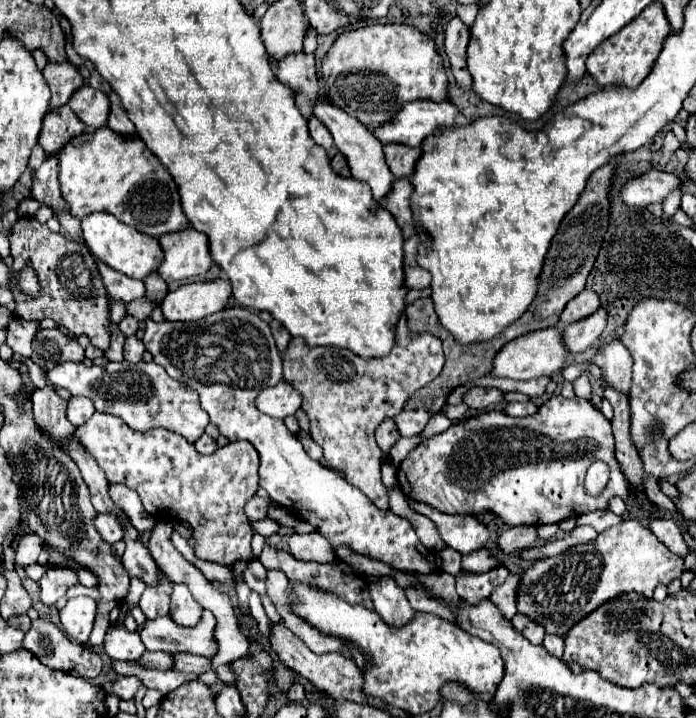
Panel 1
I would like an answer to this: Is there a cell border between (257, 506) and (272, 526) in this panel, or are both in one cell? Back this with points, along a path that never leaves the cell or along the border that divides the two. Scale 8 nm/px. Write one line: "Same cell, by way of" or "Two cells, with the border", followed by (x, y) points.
Two cells, with the border (249, 520), (259, 521), (267, 518)

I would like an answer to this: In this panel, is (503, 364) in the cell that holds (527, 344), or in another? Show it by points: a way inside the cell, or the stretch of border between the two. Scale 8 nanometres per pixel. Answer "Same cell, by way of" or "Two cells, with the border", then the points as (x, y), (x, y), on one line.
Same cell, by way of (517, 355)

